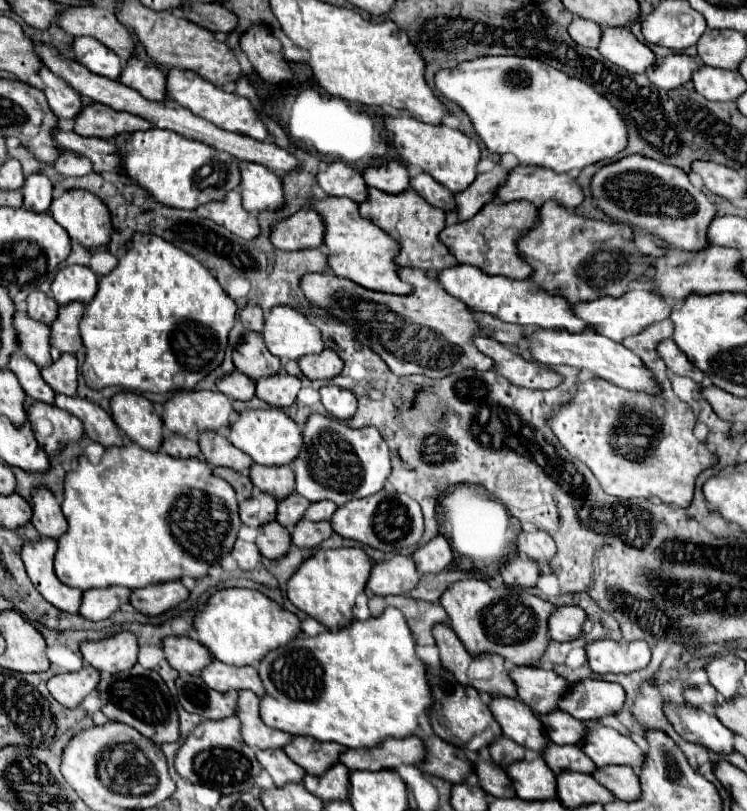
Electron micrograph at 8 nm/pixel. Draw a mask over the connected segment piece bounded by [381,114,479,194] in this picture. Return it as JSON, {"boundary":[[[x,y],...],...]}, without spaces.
{"boundary":[[[407,114],[383,116],[381,122],[385,126],[389,142],[397,148],[399,156],[405,162],[431,174],[439,184],[447,186],[453,194],[461,192],[463,186],[469,186],[469,182],[473,182],[477,174],[475,166],[479,162],[479,146],[475,140],[467,138],[463,132],[449,128],[445,124],[427,124]]]}

